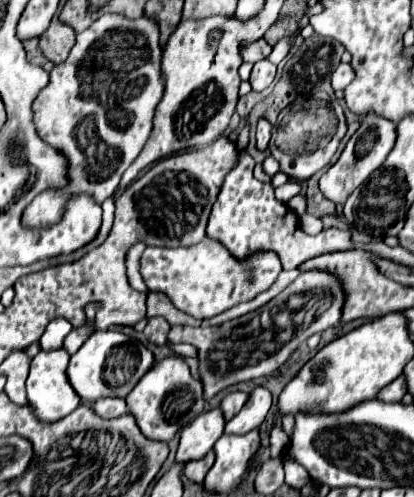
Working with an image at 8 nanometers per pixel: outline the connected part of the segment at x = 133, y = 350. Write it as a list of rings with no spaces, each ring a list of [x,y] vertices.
[[[94,332],[70,358],[66,374],[82,404],[92,404],[100,398],[126,398],[152,364],[152,352],[138,340],[122,332]]]

